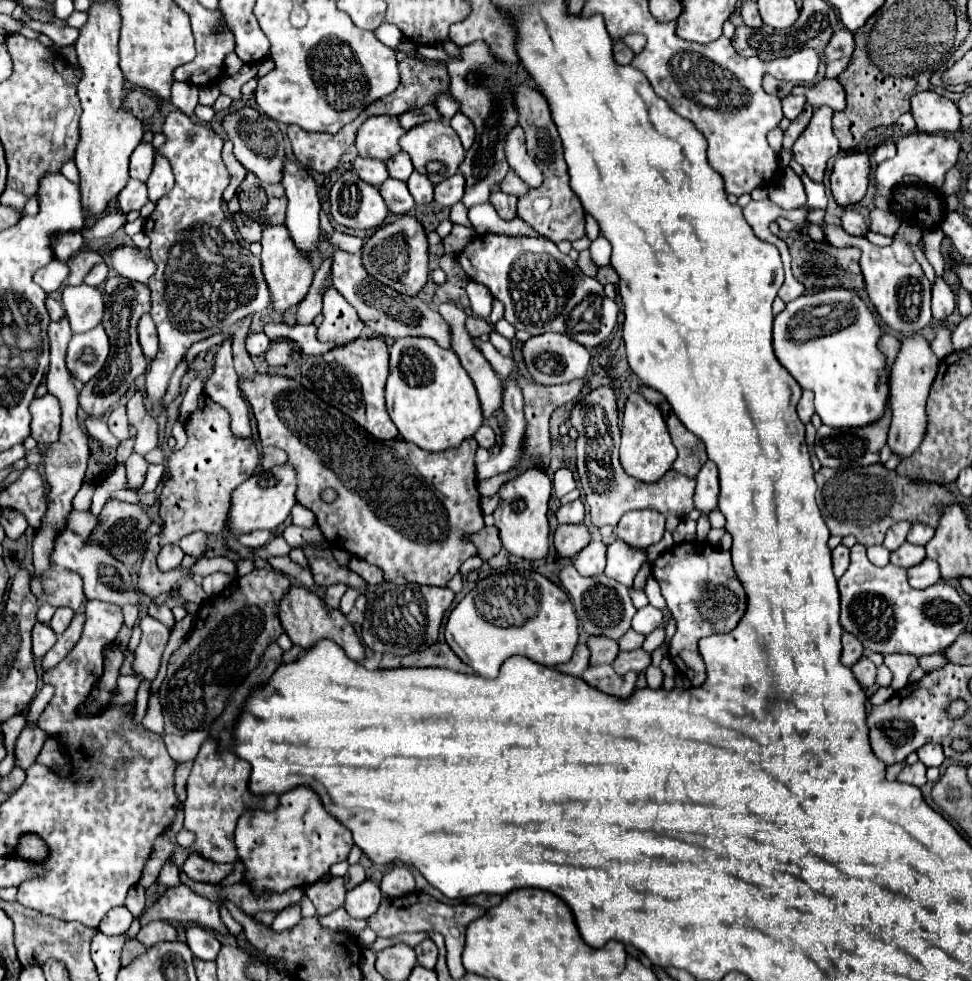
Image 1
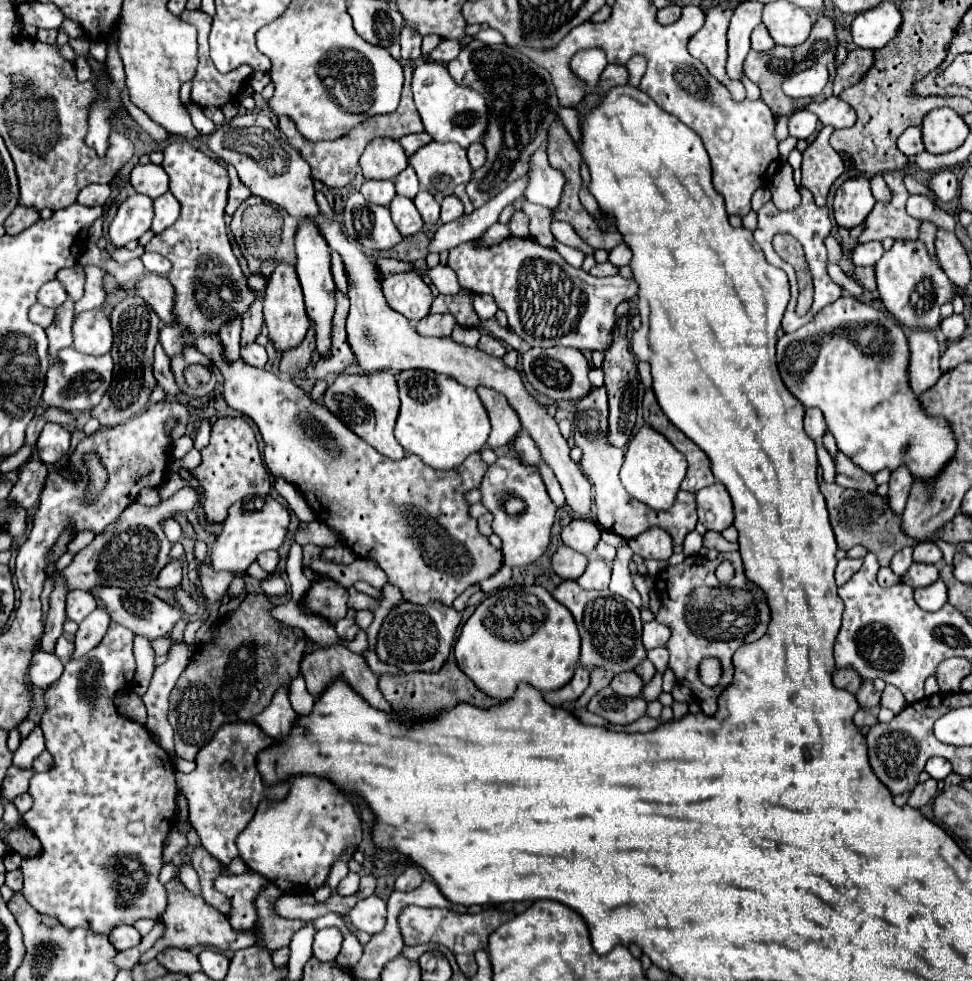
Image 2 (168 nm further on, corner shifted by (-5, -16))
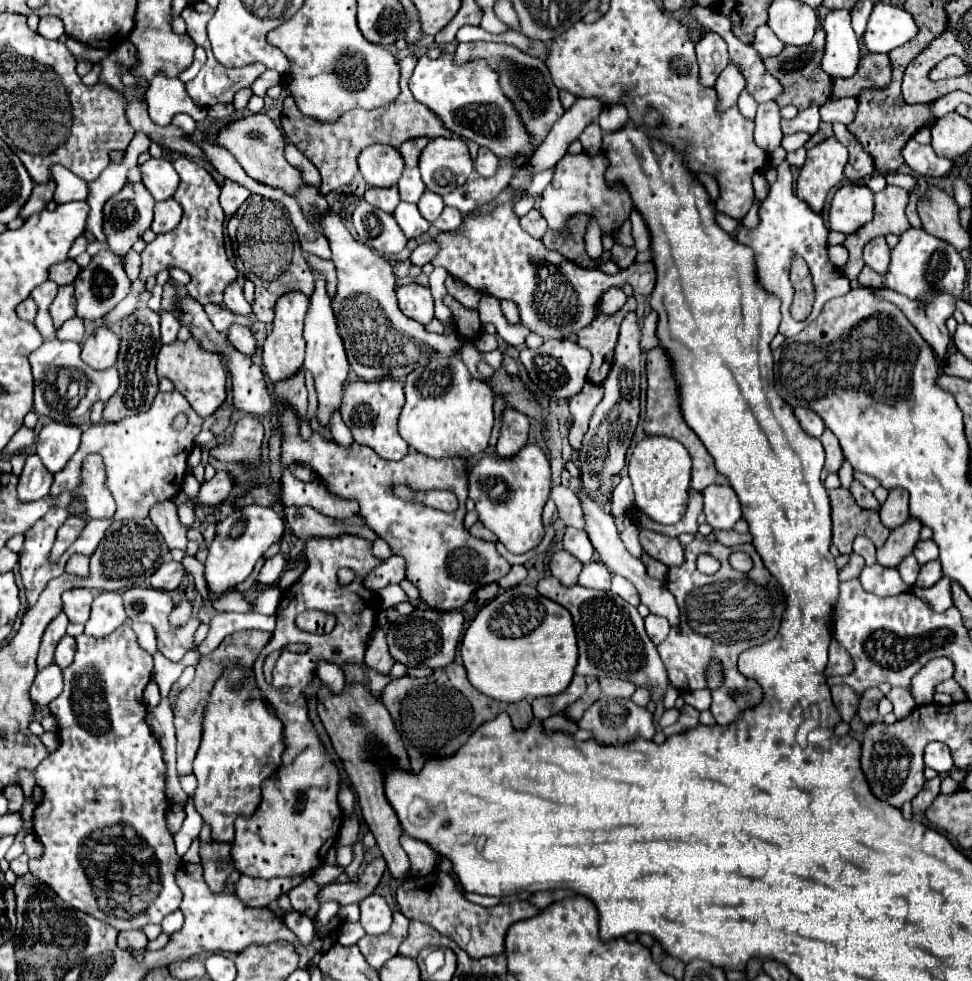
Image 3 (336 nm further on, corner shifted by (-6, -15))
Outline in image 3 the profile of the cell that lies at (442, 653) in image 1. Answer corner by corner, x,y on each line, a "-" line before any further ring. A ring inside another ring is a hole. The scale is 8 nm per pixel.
450,663
448,667
436,669
430,677
414,679
406,675
392,679
382,691
382,703
392,715
398,733
402,735
414,773
424,767
424,761
428,757
454,755
480,725
492,721
500,713
508,713
516,729
526,729
534,719
530,701
500,703
488,699
486,695
480,695
480,691
468,683
464,665
460,663

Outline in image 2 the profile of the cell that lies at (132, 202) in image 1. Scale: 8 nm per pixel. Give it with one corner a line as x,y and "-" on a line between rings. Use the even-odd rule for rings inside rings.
143,194
129,196
117,210
111,226
109,238
115,246
125,246
129,240
139,238
151,228
153,222
153,200

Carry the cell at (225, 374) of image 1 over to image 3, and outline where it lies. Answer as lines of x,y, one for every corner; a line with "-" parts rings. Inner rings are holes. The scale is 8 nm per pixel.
238,279
236,283
230,283
224,291
224,305
232,311
232,313
238,313
238,315
248,315
252,311
250,303
244,299
244,293
242,293
242,279

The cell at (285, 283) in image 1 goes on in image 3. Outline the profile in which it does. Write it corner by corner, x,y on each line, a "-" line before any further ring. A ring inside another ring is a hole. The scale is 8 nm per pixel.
286,293
276,303
274,327
262,345
264,371
272,385
278,383
280,379
290,379
290,375
296,375
296,371
300,371
304,365
304,343
306,341
302,337
302,331
304,331
304,317
308,313
308,303
310,299
304,297
302,293

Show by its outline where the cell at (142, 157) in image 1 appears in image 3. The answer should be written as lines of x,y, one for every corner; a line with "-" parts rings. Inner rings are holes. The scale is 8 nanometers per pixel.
150,159
142,167
142,183
154,201
166,201
176,193
180,177
168,159

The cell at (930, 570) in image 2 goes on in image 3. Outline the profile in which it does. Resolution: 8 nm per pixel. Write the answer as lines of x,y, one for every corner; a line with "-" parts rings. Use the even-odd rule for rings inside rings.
930,561
926,565
922,565
916,587
932,587
936,581
942,579
942,567
938,561

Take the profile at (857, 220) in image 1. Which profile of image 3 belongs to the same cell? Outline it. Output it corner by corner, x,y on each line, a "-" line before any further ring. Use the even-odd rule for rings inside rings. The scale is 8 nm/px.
876,237
864,247
864,261
880,275
886,275
890,263
890,247
886,245
884,237

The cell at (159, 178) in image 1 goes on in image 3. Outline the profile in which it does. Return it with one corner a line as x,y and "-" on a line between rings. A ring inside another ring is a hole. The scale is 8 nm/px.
160,201
154,207
154,223
152,223
152,231
154,233
168,233
172,231
182,219
182,207
174,201

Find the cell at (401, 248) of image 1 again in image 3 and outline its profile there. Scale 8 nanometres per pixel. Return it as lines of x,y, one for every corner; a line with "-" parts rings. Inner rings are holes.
410,283
396,289
398,307
404,315
410,319
428,325
434,319
434,299
428,287
422,287
418,283

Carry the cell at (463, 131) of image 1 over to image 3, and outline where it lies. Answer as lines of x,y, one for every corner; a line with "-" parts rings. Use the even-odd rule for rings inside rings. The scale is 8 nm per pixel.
480,147
476,157
476,173
480,177
492,177
496,175
496,171
498,171
498,157
486,147

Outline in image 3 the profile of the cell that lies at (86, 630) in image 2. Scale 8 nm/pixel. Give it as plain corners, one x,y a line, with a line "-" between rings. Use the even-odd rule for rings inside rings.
102,591
92,603
92,615
86,623
86,635
106,637
126,621
124,599
120,591

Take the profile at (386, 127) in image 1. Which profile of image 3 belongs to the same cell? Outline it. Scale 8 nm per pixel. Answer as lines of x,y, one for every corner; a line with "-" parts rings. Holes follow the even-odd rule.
388,145
366,147
358,157
360,173
370,187
392,187
398,183
404,161
398,149

